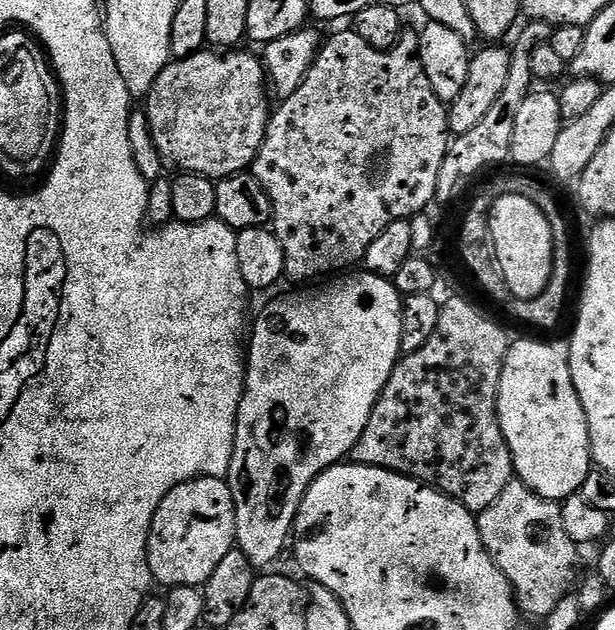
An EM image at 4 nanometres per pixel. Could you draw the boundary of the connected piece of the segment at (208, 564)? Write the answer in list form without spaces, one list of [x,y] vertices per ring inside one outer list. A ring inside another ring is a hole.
[[[201,476],[199,480],[191,480],[179,484],[164,501],[152,519],[148,531],[148,565],[152,571],[152,579],[157,585],[168,584],[169,589],[190,586],[200,588],[214,574],[218,562],[226,558],[234,550],[236,543],[236,507],[232,491],[228,488],[227,479],[215,480],[209,476]]]

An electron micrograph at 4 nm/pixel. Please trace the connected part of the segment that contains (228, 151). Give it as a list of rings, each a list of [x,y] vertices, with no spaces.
[[[201,50],[192,56],[173,59],[158,74],[146,97],[146,111],[154,146],[169,169],[209,178],[233,176],[251,169],[268,129],[270,89],[261,57],[244,51],[228,50],[221,54],[216,50]]]

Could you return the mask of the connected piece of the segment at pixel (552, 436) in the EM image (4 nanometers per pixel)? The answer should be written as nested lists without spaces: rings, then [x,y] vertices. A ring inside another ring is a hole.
[[[516,340],[508,346],[502,366],[502,378],[498,386],[498,418],[502,434],[512,451],[515,475],[534,494],[547,500],[563,502],[567,496],[579,493],[582,482],[594,470],[590,430],[578,390],[574,390],[574,378],[570,374],[568,354],[563,347],[547,344],[544,340]]]

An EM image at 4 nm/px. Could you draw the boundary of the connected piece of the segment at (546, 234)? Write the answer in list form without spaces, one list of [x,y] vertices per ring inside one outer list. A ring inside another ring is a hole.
[[[506,193],[489,210],[488,224],[497,248],[500,279],[507,288],[507,295],[512,300],[538,298],[538,294],[546,290],[546,282],[550,282],[552,259],[556,253],[548,213],[536,205],[533,197]]]

